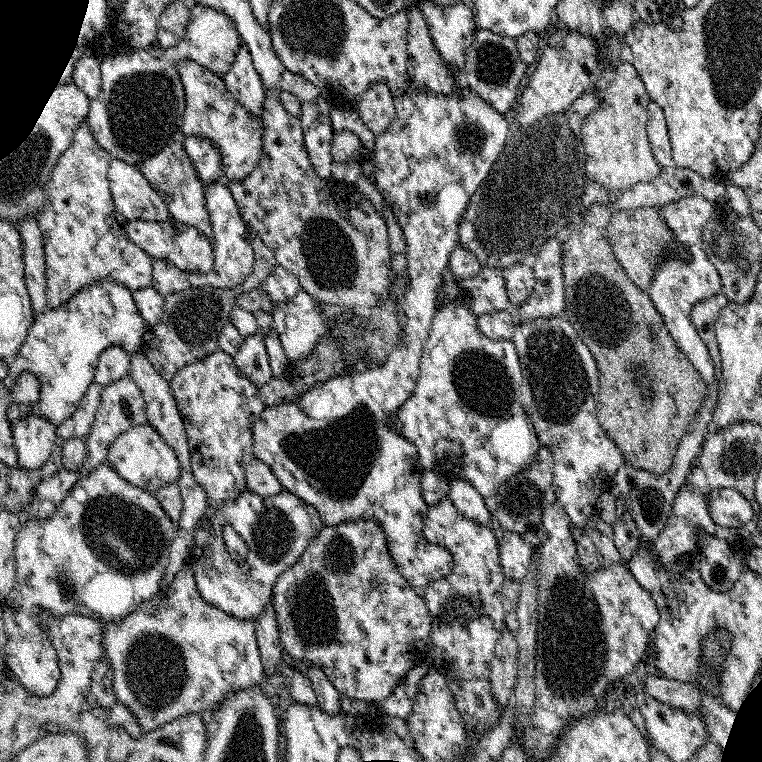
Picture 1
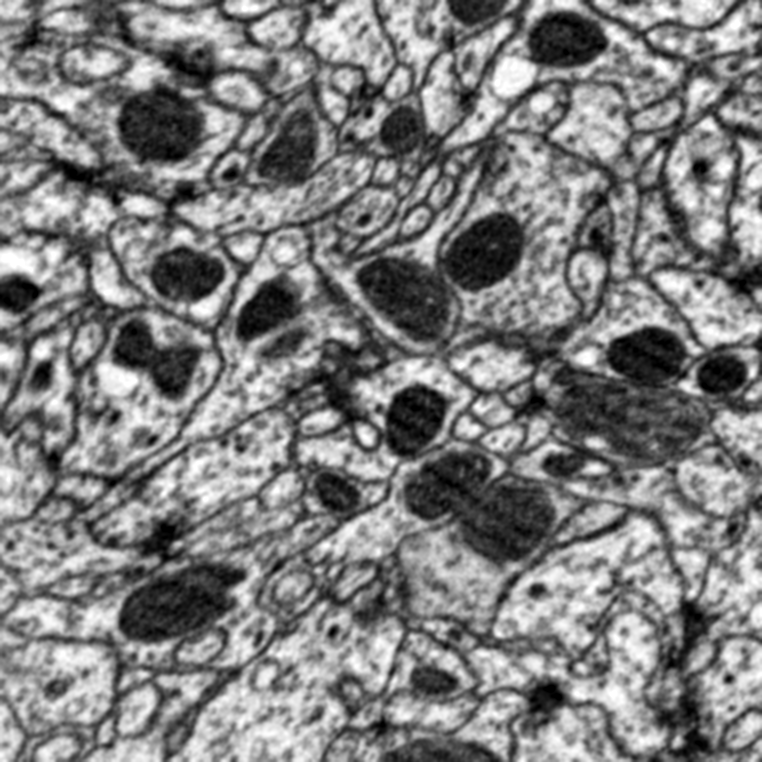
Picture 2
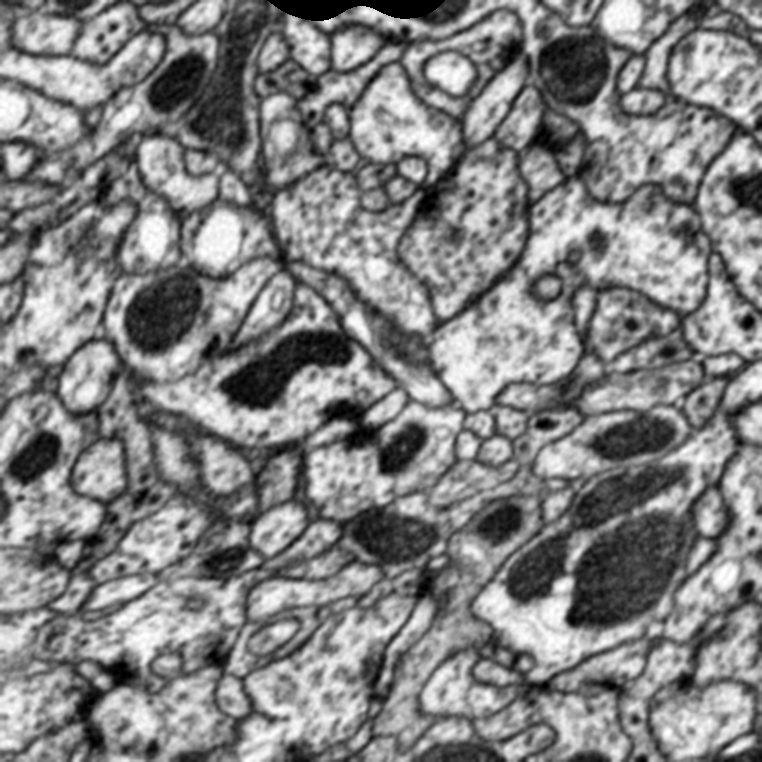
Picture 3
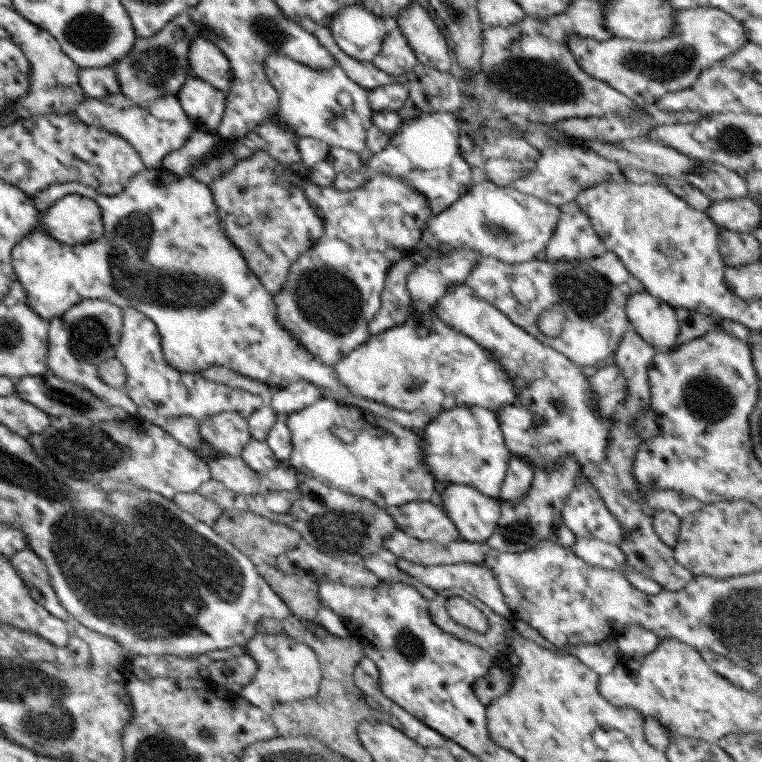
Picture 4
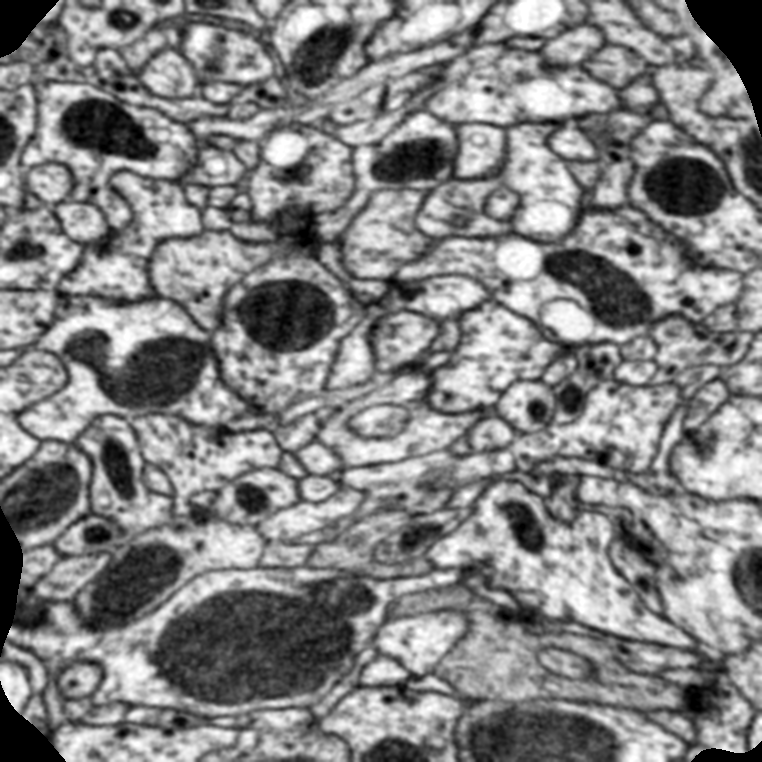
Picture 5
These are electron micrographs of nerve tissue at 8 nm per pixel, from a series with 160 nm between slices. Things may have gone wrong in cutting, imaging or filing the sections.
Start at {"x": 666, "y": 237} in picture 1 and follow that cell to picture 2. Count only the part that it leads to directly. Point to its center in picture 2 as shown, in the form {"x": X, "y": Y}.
{"x": 593, "y": 518}

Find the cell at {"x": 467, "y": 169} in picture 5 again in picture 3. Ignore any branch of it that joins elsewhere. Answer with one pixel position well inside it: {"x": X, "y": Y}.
{"x": 155, "y": 239}

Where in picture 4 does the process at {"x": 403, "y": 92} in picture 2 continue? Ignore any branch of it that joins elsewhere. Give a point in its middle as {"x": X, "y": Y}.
{"x": 358, "y": 32}

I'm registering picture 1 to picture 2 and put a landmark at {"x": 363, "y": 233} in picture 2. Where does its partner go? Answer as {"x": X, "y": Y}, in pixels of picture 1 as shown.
{"x": 274, "y": 360}

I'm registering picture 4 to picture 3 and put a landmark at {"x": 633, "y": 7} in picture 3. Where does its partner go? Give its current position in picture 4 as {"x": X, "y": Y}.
{"x": 88, "y": 16}

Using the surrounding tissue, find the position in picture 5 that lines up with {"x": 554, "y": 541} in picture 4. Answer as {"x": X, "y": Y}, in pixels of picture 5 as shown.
{"x": 613, "y": 380}

